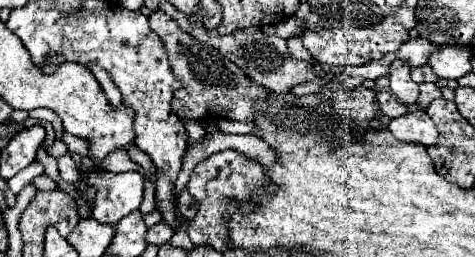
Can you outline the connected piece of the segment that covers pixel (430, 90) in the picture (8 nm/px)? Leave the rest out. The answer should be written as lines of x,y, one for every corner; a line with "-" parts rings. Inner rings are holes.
420,84
420,98
418,98
418,106
420,108
428,108
428,104
436,98
442,96
442,90
436,84

